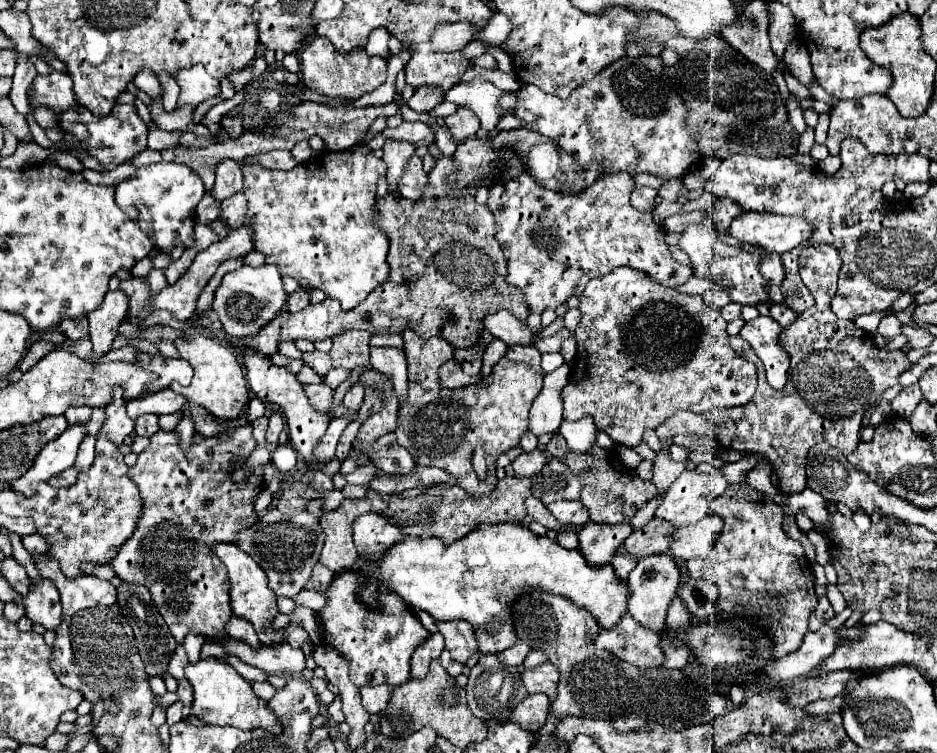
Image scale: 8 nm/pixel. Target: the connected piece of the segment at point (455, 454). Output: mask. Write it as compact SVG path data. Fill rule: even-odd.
M404 330L404 354L408 360L408 402L400 406L398 410L398 426L396 426L396 436L398 444L406 448L412 456L412 460L418 466L434 466L450 472L456 478L456 484L466 490L470 496L488 496L496 488L496 460L502 452L508 448L514 448L520 444L522 434L528 430L528 410L534 402L534 398L542 390L542 376L526 368L524 364L514 364L508 358L502 358L496 366L494 372L480 380L478 384L464 386L464 388L454 388L446 390L444 386L438 384L438 370L442 364L448 360L454 360L454 348L444 342L444 338L420 338L412 330ZM480 446L486 454L486 464L488 464L488 476L480 480L472 468L472 454Z

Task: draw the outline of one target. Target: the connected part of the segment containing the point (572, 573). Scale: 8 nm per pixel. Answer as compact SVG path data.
M482 524L480 528L466 534L460 542L454 542L450 546L444 546L438 538L404 538L400 544L392 546L378 562L364 562L360 574L368 578L366 588L360 592L360 600L366 606L378 608L378 588L386 586L388 590L396 592L410 608L428 612L436 622L464 620L472 624L482 654L498 654L516 644L518 638L512 622L512 604L536 588L570 598L570 602L588 610L602 628L616 626L620 616L628 612L628 582L620 580L614 574L612 564L600 566L600 570L592 570L592 566L584 562L584 556L578 550L566 550L546 536L532 534L526 526L520 524Z

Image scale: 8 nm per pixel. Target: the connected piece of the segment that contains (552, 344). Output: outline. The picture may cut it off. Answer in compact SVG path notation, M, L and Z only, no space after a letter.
M562 328L558 334L548 336L548 338L542 338L540 342L536 342L536 348L538 348L540 352L560 352L562 342L564 342L566 338L570 338L570 336L572 336L572 332L570 332L568 328Z

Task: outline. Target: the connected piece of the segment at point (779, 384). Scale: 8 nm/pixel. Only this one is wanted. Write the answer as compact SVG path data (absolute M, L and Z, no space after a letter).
M758 316L746 322L740 332L740 336L752 346L756 356L762 360L766 368L766 380L776 390L786 386L788 368L790 368L790 358L778 342L780 332L782 326L768 316Z

